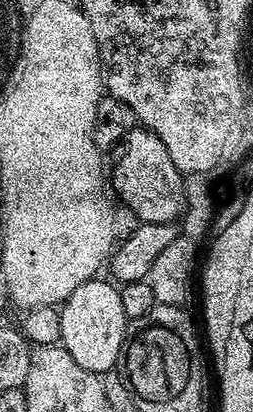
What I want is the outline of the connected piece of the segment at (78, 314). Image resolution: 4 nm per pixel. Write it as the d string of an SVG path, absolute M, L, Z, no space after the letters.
M92 279L81 283L73 295L69 295L59 309L61 335L59 341L64 349L85 367L85 371L97 374L110 373L118 366L121 343L125 339L128 318L121 307L121 295L110 280Z

